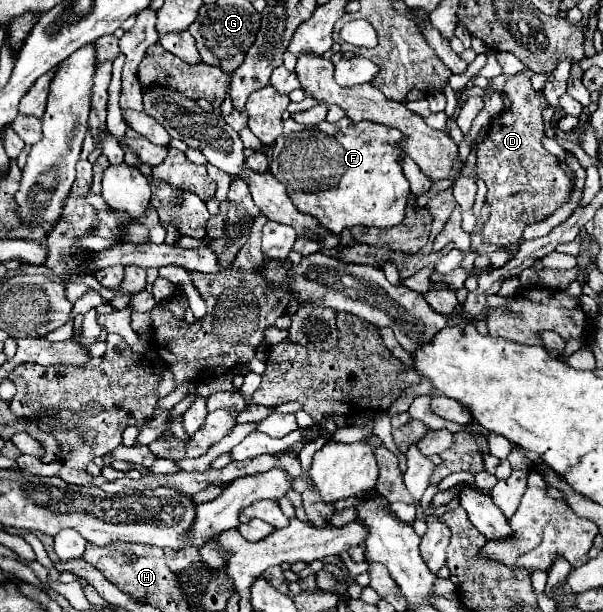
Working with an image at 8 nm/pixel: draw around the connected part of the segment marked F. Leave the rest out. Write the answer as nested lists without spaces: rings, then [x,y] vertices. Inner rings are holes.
[[[347,117],[339,119],[337,123],[321,121],[317,127],[305,127],[293,119],[287,119],[283,123],[283,135],[271,149],[271,163],[267,173],[271,173],[279,183],[285,183],[287,195],[301,213],[313,215],[325,229],[335,235],[353,225],[393,227],[403,221],[409,195],[409,183],[399,165],[403,153],[397,147],[397,139],[401,139],[397,129],[377,123],[351,123]]]

